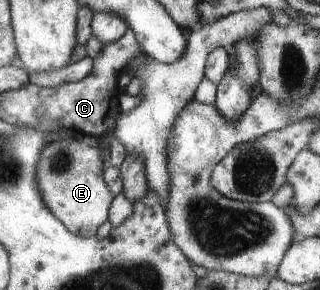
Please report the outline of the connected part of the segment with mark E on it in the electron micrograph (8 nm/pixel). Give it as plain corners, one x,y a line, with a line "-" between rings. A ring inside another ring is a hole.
82,135
82,138
81,142
77,138
72,138
68,141
50,143
43,150
38,166
37,181
47,205
72,232
80,236
94,236
98,226
102,226
108,220
108,208
110,208
110,202
114,200
114,196
108,190
104,178
100,176
104,172
105,166
104,160
96,146
98,137

